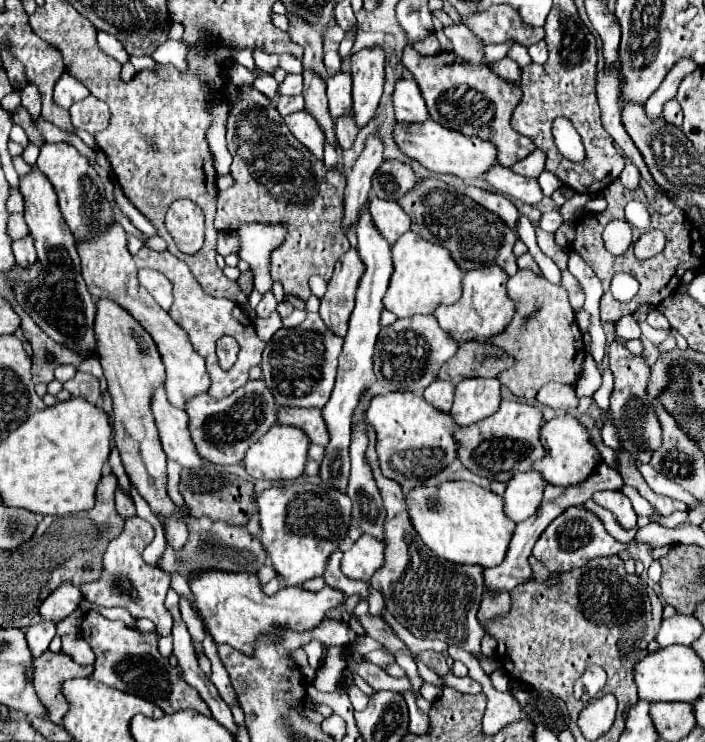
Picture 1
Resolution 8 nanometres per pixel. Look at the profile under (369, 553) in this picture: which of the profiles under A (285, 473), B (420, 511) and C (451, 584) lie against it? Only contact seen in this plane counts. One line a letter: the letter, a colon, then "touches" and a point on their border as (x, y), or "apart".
A: apart
B: apart
C: touches (382, 562)

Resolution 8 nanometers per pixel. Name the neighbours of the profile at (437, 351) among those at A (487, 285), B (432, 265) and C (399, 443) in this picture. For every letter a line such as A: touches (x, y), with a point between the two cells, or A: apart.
A: touches (445, 329)
B: touches (415, 314)
C: touches (400, 391)

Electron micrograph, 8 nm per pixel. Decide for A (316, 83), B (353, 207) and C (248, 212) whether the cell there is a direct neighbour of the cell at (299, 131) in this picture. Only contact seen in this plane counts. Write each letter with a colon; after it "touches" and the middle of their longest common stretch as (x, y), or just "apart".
A: touches (317, 123)
B: apart
C: touches (301, 142)

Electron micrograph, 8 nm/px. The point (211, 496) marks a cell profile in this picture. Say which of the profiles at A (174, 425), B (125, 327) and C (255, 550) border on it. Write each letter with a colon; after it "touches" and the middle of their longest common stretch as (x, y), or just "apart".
A: touches (194, 468)
B: touches (188, 509)
C: touches (218, 520)

